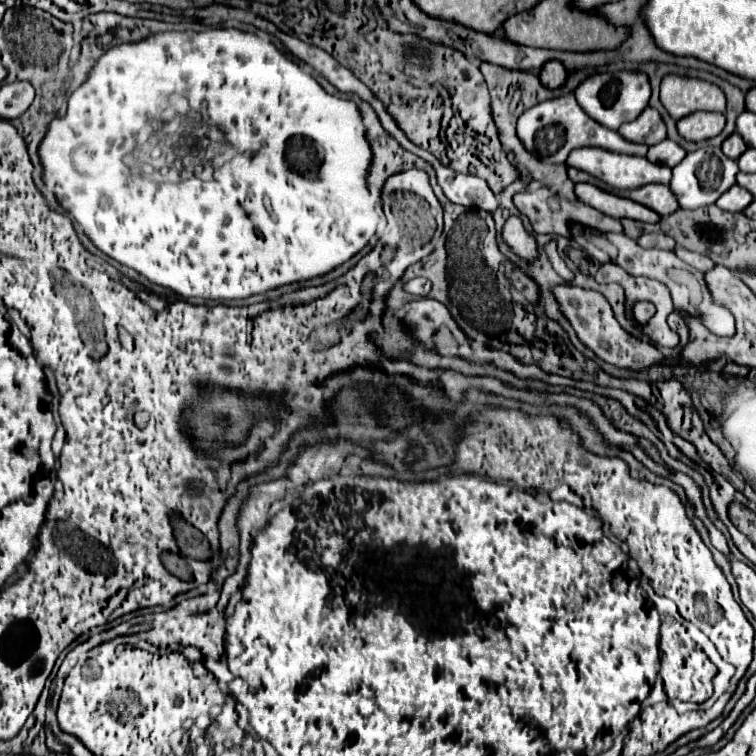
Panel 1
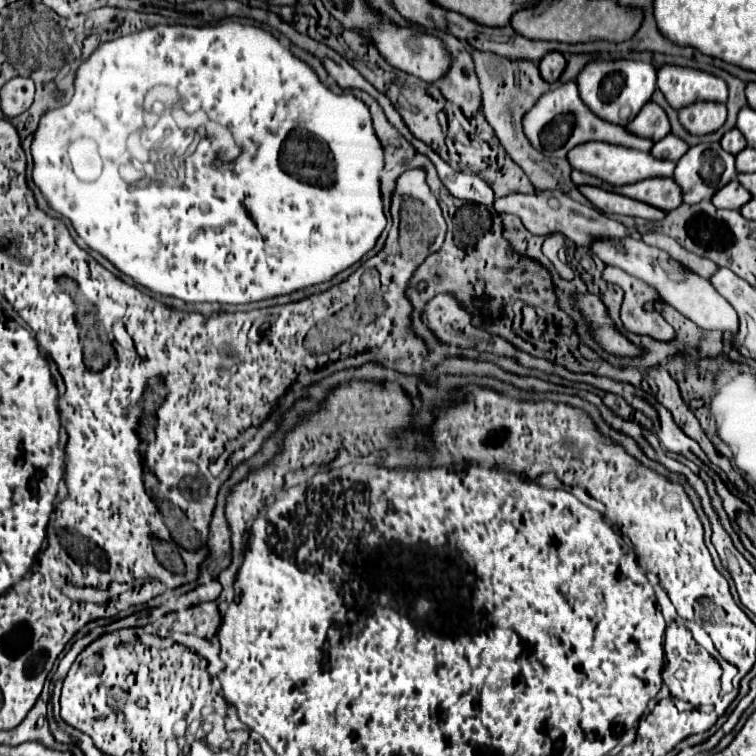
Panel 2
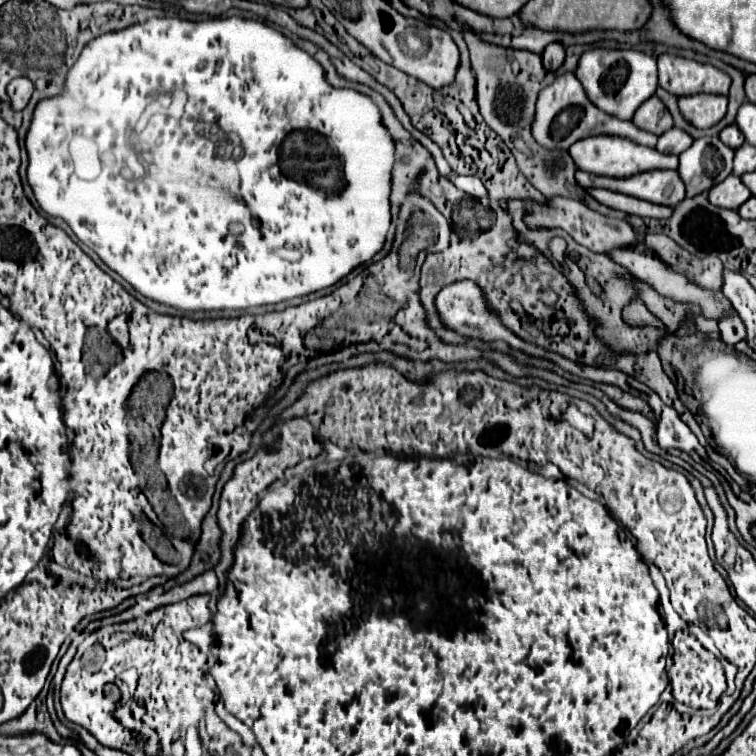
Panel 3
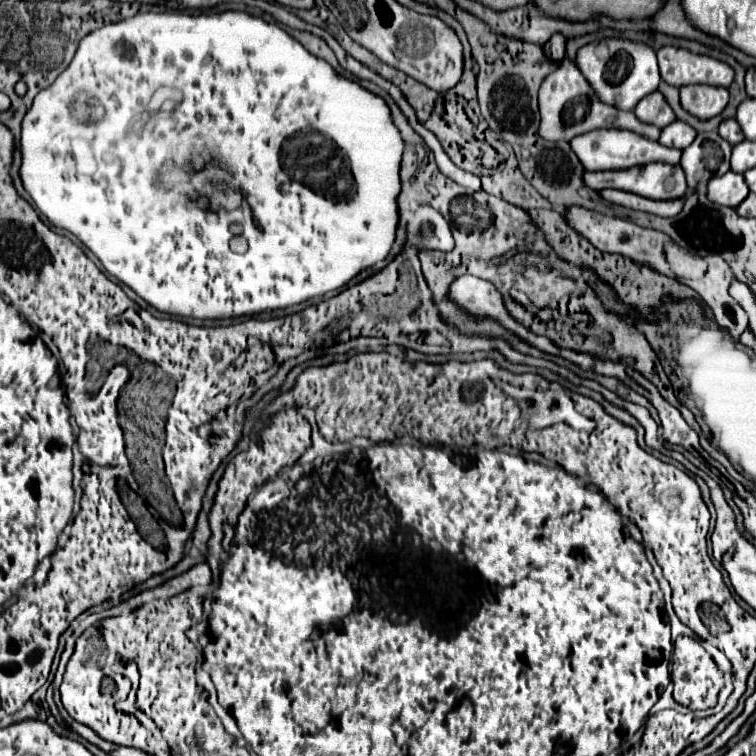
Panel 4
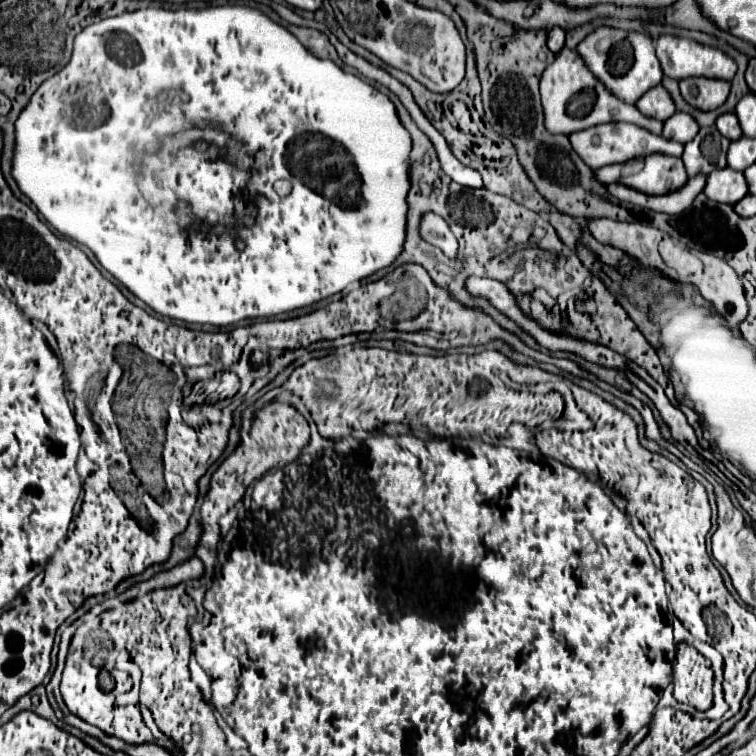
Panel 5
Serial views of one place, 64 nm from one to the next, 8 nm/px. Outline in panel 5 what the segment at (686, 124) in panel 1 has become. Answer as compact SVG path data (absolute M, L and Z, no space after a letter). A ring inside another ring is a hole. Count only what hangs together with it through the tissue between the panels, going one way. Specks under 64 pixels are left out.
M692 78L692 80L680 80L680 92L684 100L702 110L710 112L720 108L728 94L730 94L730 82L726 80L704 80L704 78Z

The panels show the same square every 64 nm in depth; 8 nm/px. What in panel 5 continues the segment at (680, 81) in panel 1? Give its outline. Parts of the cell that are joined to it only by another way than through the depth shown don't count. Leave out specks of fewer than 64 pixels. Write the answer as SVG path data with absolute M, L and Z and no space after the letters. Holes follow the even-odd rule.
M660 36L656 56L662 72L674 80L684 80L690 76L732 80L736 74L736 64L732 58L720 50L696 44L692 40Z

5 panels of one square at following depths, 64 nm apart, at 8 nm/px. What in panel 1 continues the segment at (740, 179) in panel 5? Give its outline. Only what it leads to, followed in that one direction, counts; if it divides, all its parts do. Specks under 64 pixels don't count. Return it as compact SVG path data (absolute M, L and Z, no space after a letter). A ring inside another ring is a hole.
M736 184L728 192L724 192L724 196L720 196L720 200L716 202L716 206L722 208L722 210L728 210L728 212L742 212L752 200L754 200L754 196L748 190L740 188Z

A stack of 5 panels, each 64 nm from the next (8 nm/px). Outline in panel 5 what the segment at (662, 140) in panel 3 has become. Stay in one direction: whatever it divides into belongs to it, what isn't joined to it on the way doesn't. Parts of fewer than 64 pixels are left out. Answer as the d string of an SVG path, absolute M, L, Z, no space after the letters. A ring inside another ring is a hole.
M676 112L668 122L664 122L664 132L662 136L666 140L676 140L680 144L690 142L696 134L698 134L698 124L690 114L684 112Z

